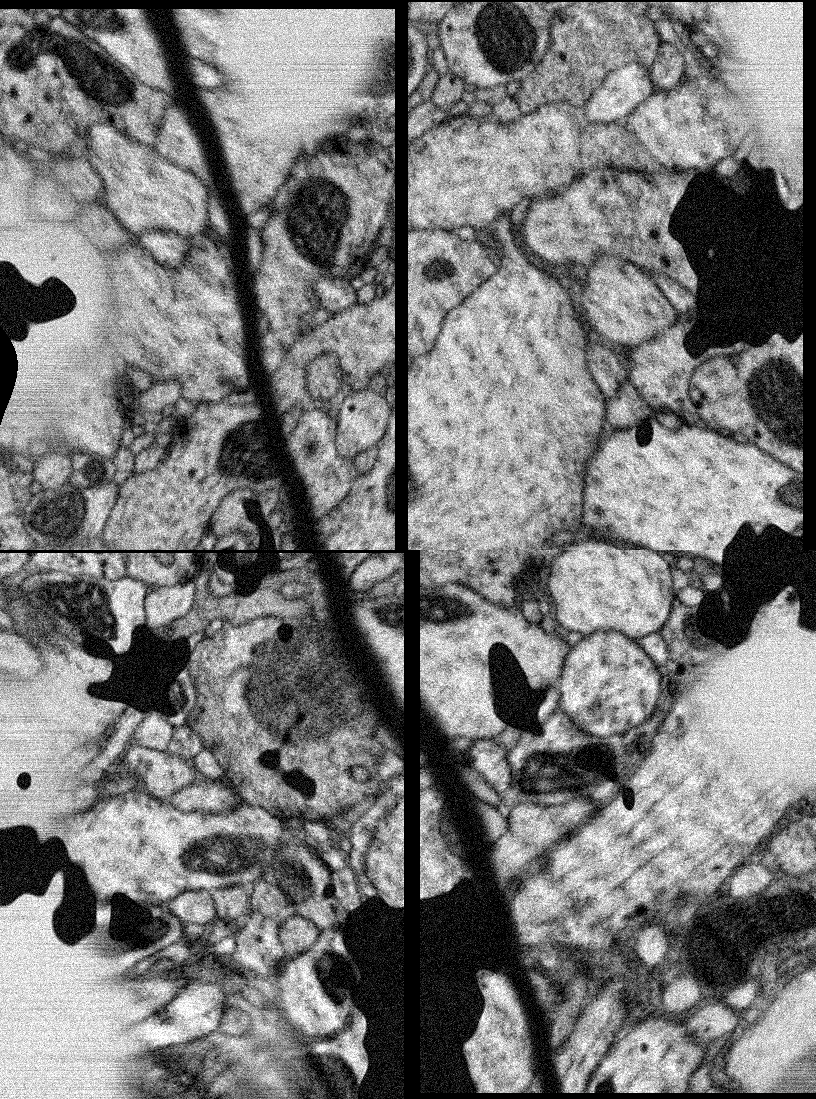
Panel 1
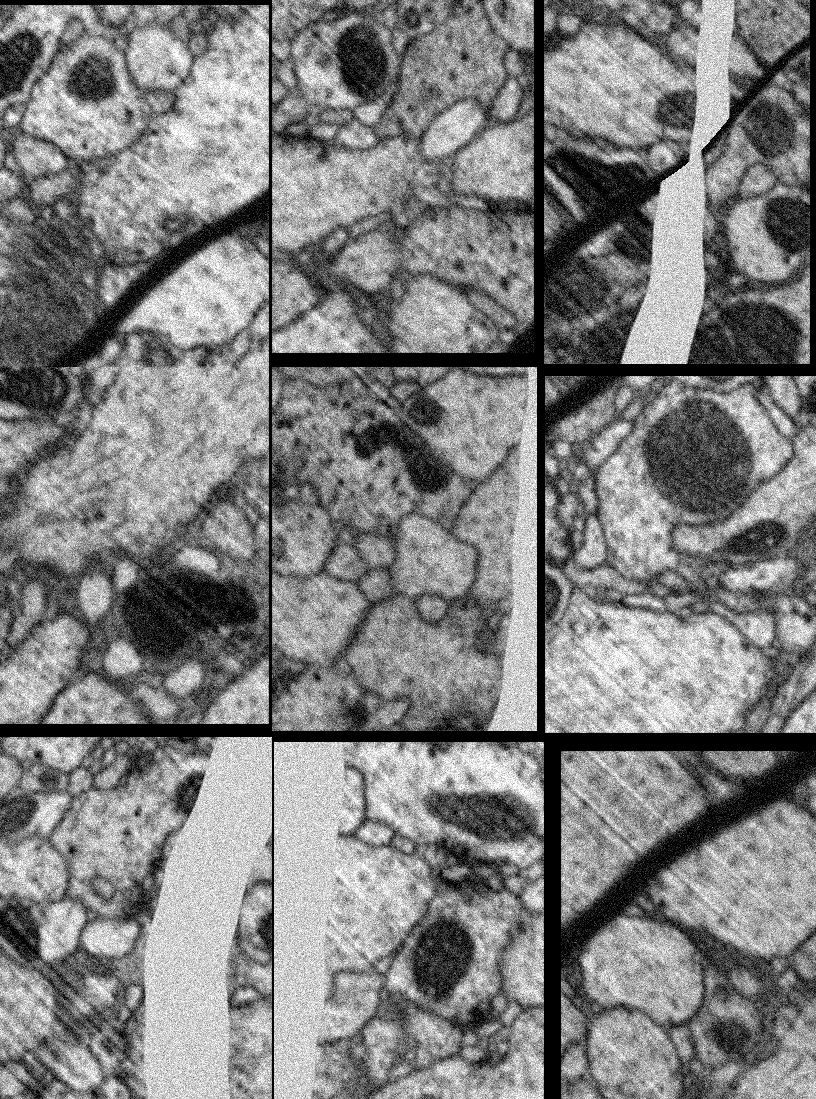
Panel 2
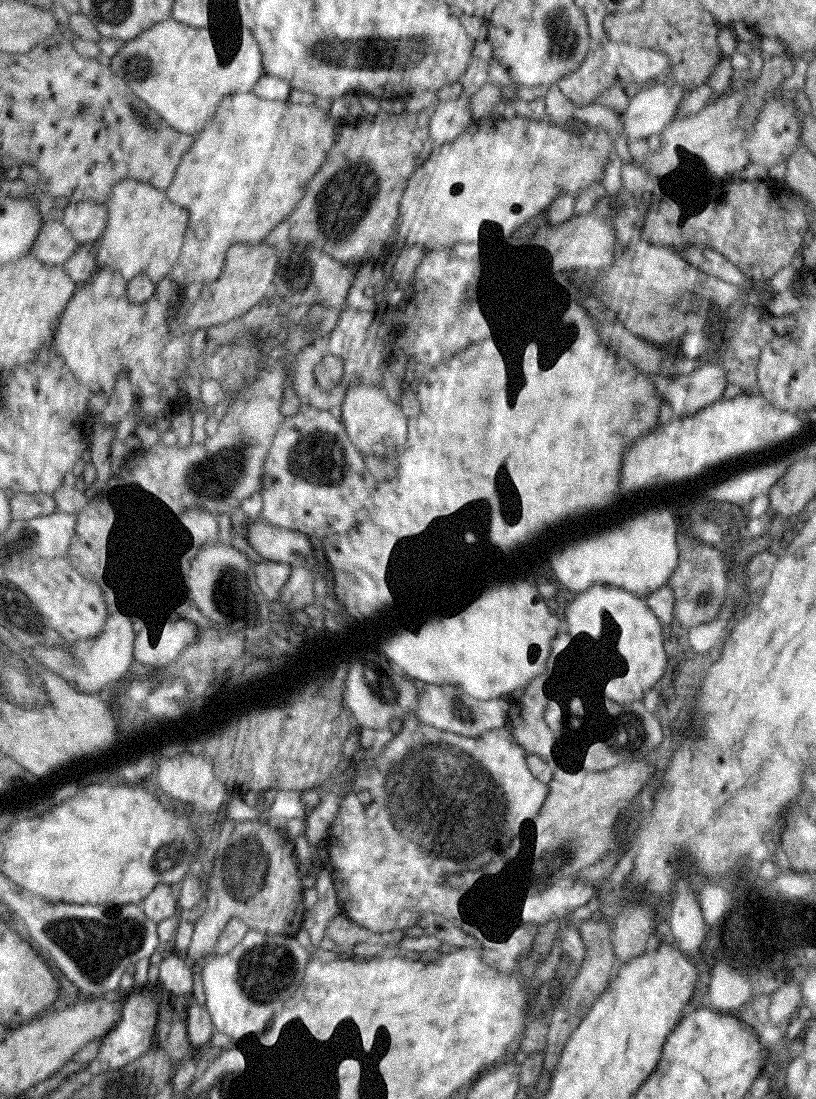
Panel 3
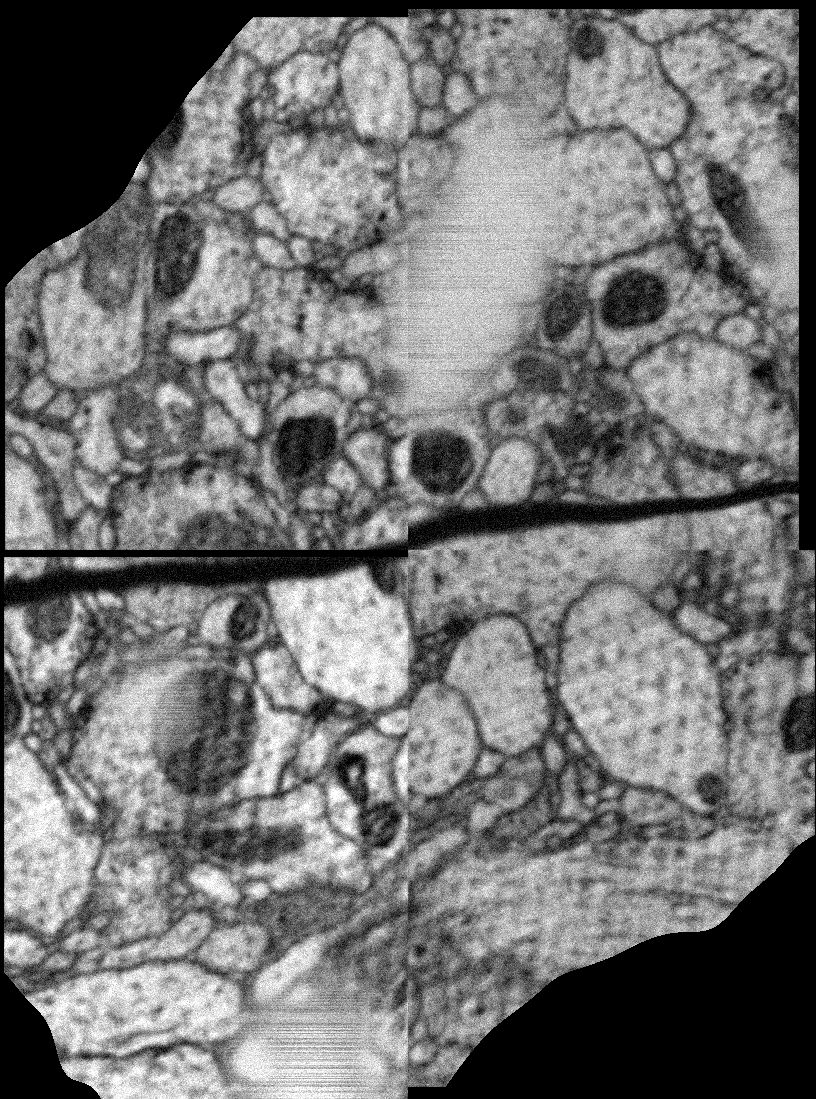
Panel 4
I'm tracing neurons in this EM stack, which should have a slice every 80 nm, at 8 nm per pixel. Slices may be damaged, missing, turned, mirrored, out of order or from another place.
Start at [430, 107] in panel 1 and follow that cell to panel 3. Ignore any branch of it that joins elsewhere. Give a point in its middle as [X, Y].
[451, 118]

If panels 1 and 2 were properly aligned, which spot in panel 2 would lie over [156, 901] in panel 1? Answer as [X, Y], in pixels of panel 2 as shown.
[638, 149]

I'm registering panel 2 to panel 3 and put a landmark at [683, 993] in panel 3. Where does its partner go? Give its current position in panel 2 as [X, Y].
[80, 650]

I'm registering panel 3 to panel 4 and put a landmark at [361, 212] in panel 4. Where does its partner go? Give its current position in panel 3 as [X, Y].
[61, 416]

